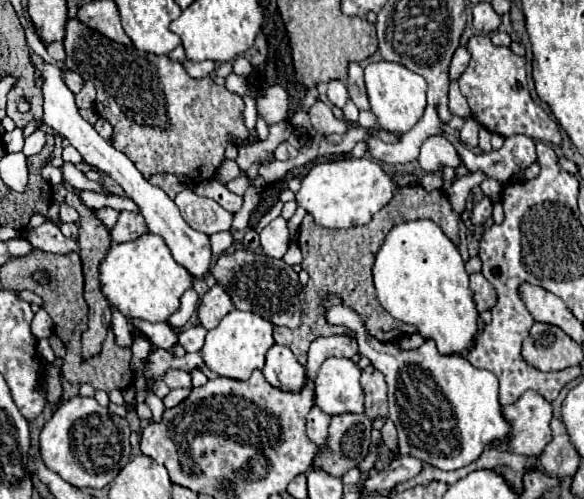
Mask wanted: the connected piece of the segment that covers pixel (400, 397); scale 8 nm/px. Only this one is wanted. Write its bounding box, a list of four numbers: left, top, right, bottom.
[321,296,513,470]

